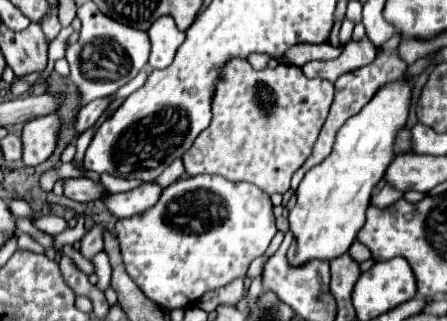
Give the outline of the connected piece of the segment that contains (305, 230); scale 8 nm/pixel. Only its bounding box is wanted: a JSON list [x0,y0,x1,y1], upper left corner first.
[287,79,409,265]

